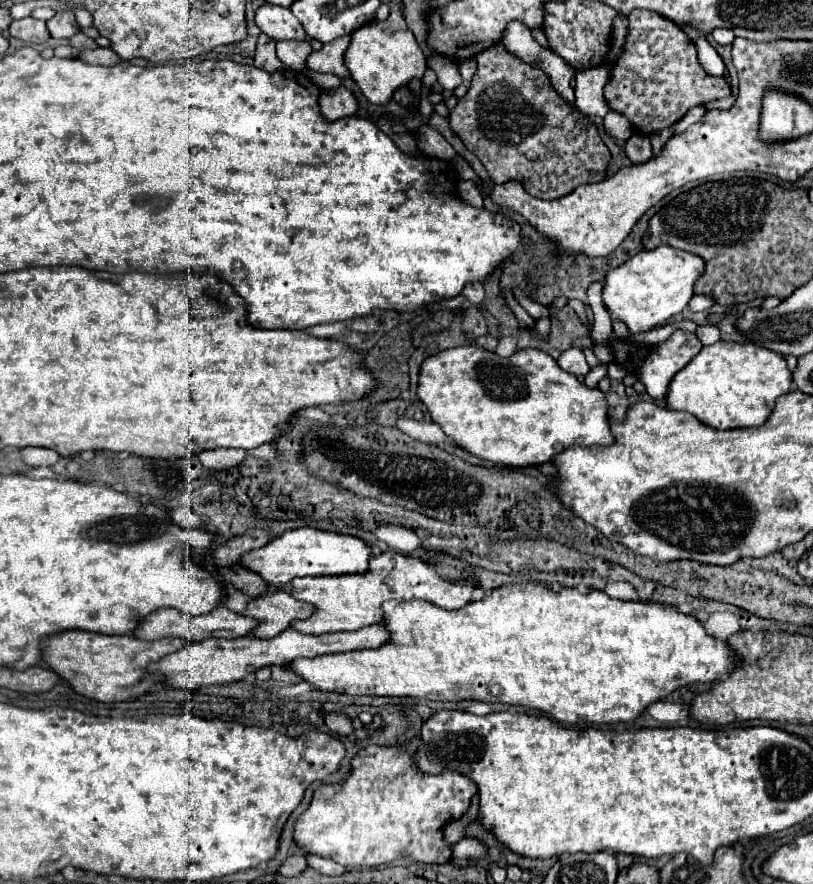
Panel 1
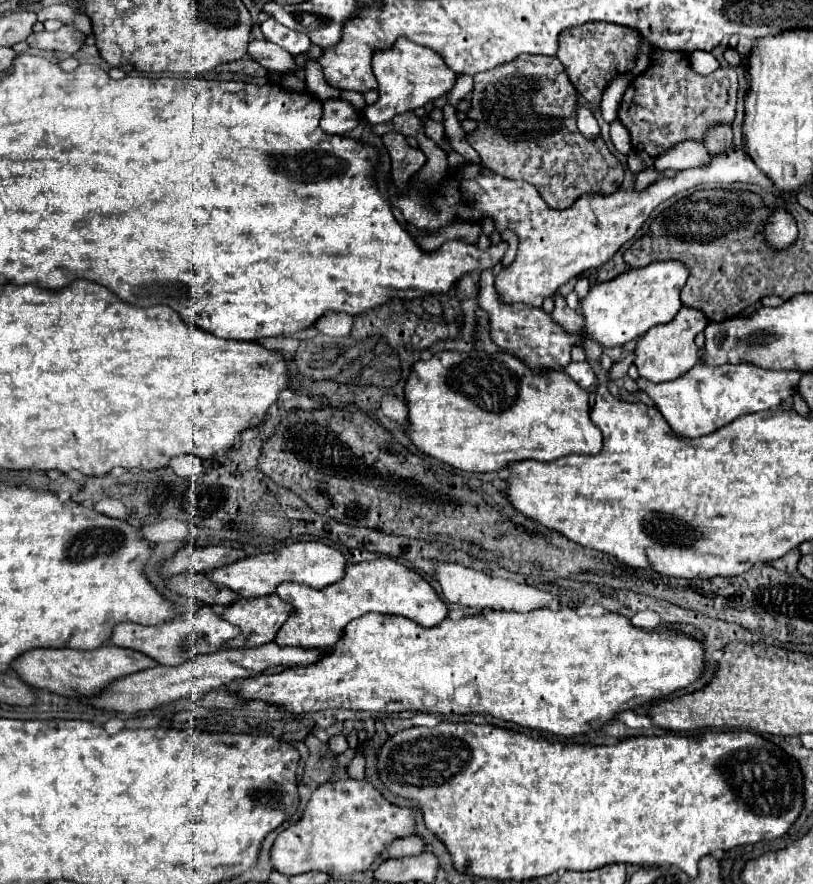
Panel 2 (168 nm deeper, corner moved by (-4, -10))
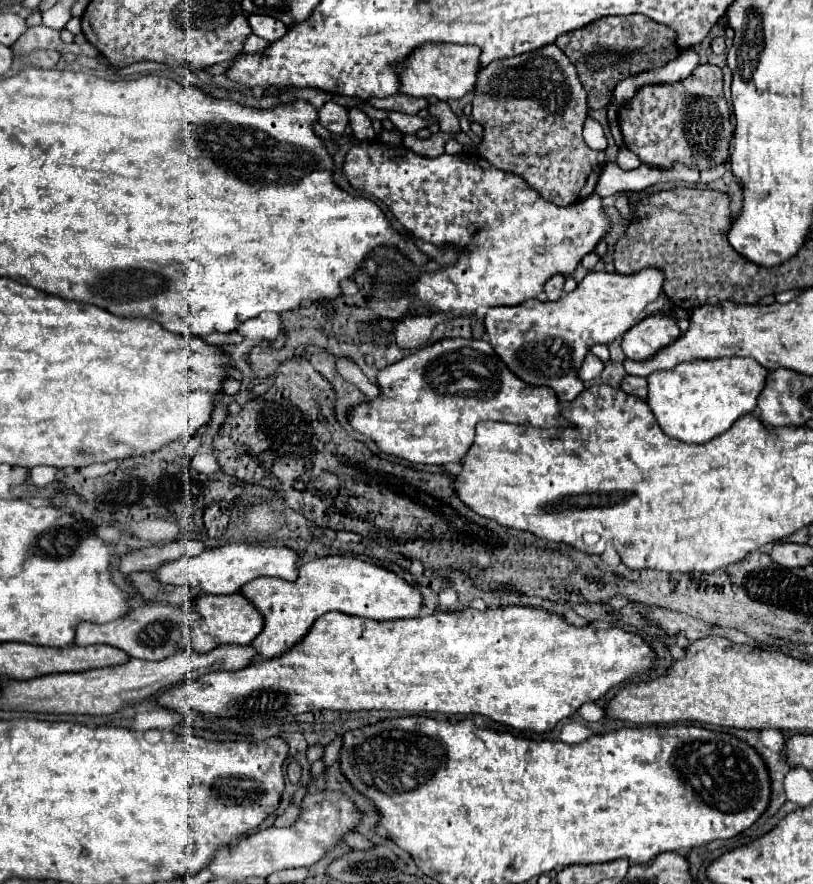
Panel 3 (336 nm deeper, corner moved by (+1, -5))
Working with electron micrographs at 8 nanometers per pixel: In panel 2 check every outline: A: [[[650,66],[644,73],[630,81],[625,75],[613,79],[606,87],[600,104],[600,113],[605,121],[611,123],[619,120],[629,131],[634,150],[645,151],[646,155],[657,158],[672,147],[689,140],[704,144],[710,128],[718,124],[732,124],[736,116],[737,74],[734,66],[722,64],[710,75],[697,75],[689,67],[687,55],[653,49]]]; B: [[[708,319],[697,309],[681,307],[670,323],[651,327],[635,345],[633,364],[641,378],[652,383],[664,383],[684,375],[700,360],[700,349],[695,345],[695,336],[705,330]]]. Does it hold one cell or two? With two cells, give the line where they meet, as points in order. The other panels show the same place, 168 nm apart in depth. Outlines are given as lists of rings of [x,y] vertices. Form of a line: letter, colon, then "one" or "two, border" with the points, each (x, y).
A: two, border (631, 81), (622, 94), (617, 109), (618, 119)
B: one

